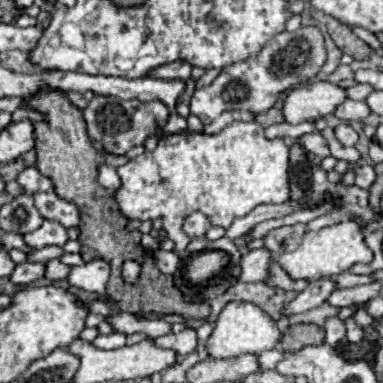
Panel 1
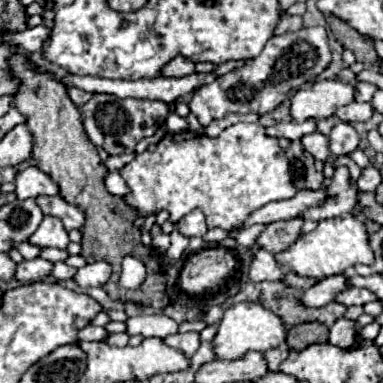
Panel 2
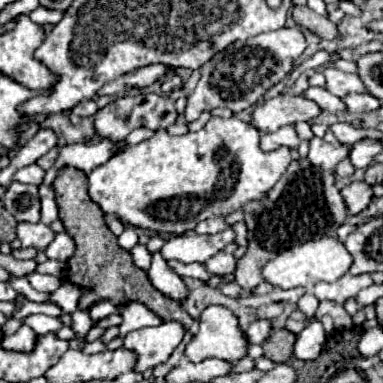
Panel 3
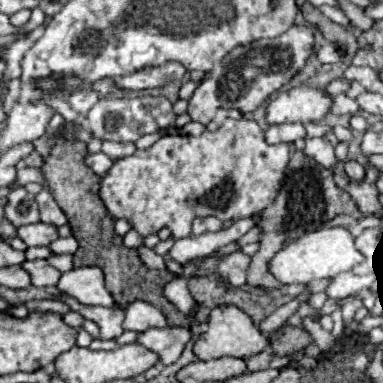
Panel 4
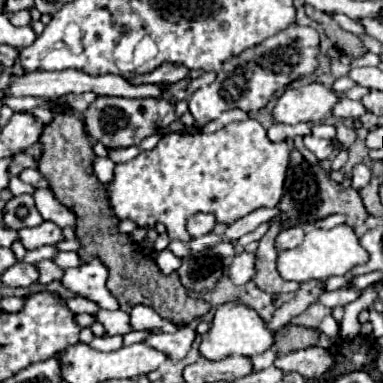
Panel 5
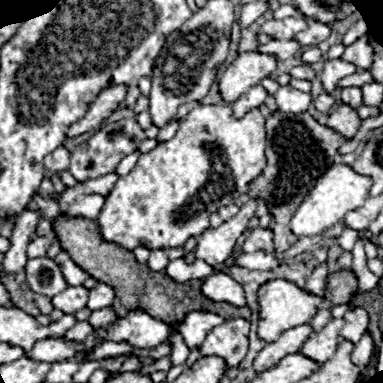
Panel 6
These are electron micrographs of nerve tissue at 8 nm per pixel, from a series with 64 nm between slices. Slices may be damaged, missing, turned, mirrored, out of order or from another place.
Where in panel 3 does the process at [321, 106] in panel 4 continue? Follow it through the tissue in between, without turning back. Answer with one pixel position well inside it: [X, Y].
[283, 110]

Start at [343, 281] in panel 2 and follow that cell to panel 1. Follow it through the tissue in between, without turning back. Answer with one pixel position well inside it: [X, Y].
[317, 293]

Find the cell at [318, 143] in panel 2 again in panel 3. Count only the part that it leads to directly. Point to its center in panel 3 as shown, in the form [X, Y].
[323, 155]

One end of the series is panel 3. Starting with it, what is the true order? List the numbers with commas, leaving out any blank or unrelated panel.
3, 6, 4, 5, 1, 2

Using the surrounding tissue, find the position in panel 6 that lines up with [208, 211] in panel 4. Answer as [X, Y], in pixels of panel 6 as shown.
[215, 202]

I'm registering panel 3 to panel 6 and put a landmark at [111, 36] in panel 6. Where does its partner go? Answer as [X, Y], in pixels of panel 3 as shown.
[187, 16]

